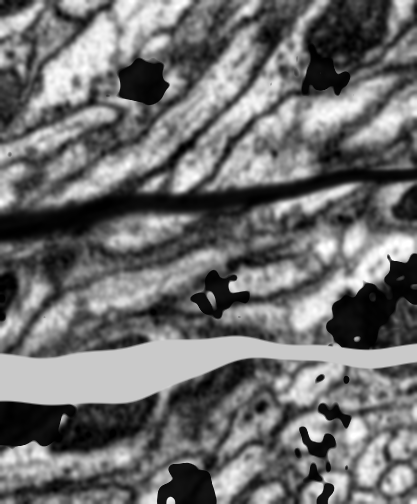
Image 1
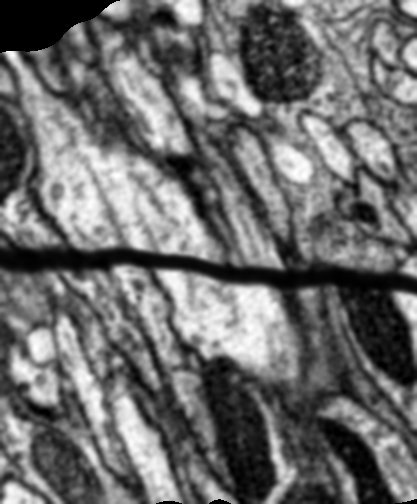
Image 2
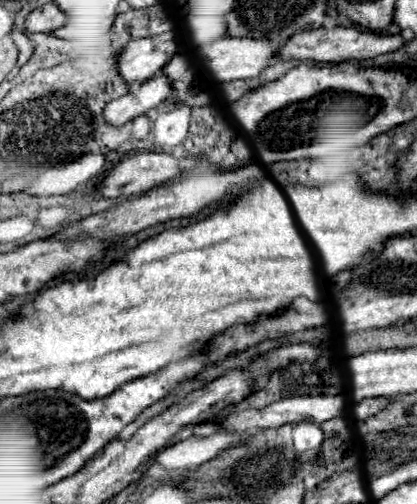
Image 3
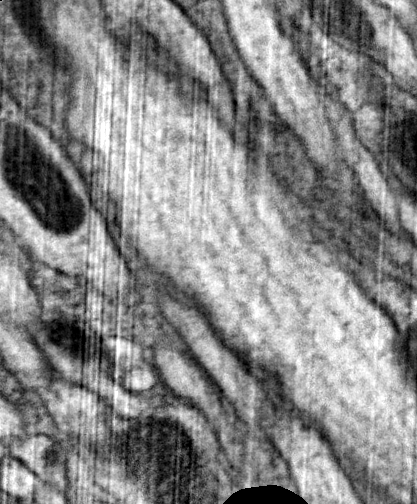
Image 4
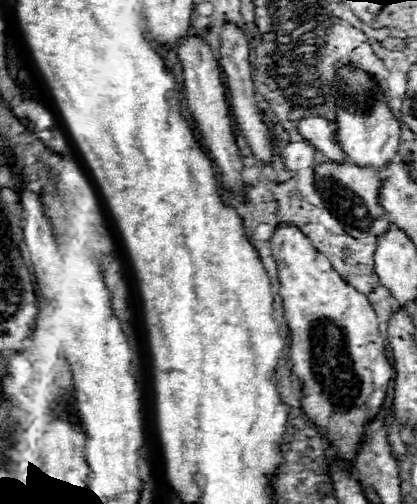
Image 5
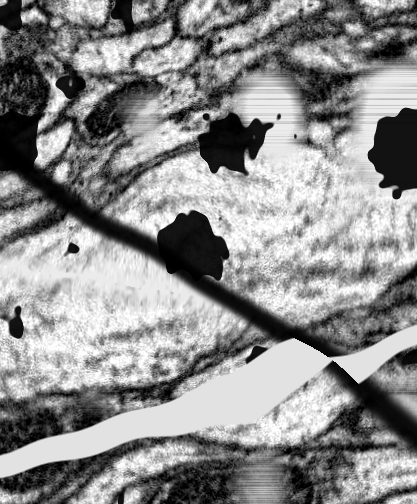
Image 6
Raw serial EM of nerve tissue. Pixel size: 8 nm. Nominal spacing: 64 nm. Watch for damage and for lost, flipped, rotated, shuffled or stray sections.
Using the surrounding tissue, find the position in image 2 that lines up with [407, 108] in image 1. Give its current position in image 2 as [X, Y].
[66, 75]

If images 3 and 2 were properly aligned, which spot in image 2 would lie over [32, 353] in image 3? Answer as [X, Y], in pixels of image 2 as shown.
[57, 113]

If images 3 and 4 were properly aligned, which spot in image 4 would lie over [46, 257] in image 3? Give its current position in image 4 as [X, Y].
[275, 418]

